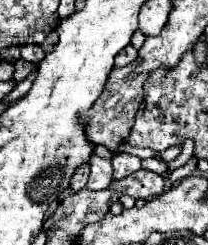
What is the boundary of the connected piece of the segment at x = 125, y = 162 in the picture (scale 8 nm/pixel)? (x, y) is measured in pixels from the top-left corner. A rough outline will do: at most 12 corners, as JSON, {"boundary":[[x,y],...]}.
{"boundary":[[134,154],[112,156],[114,180],[142,168]]}

